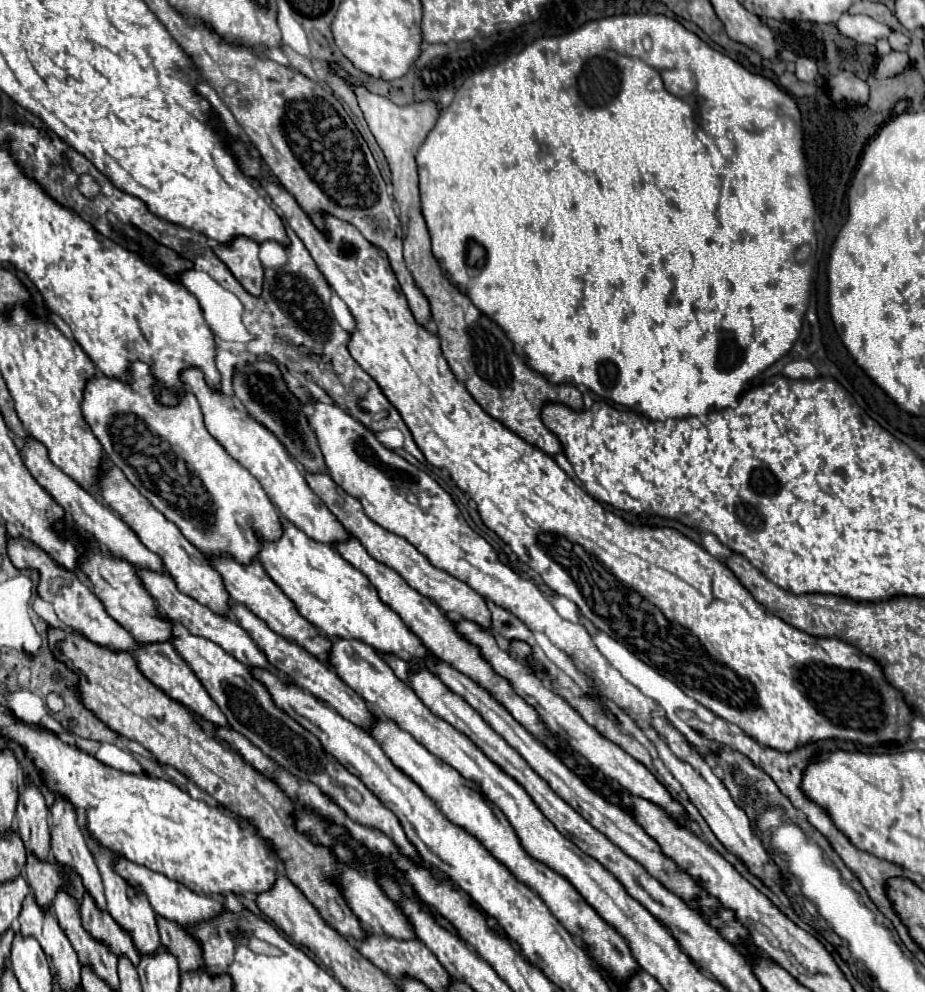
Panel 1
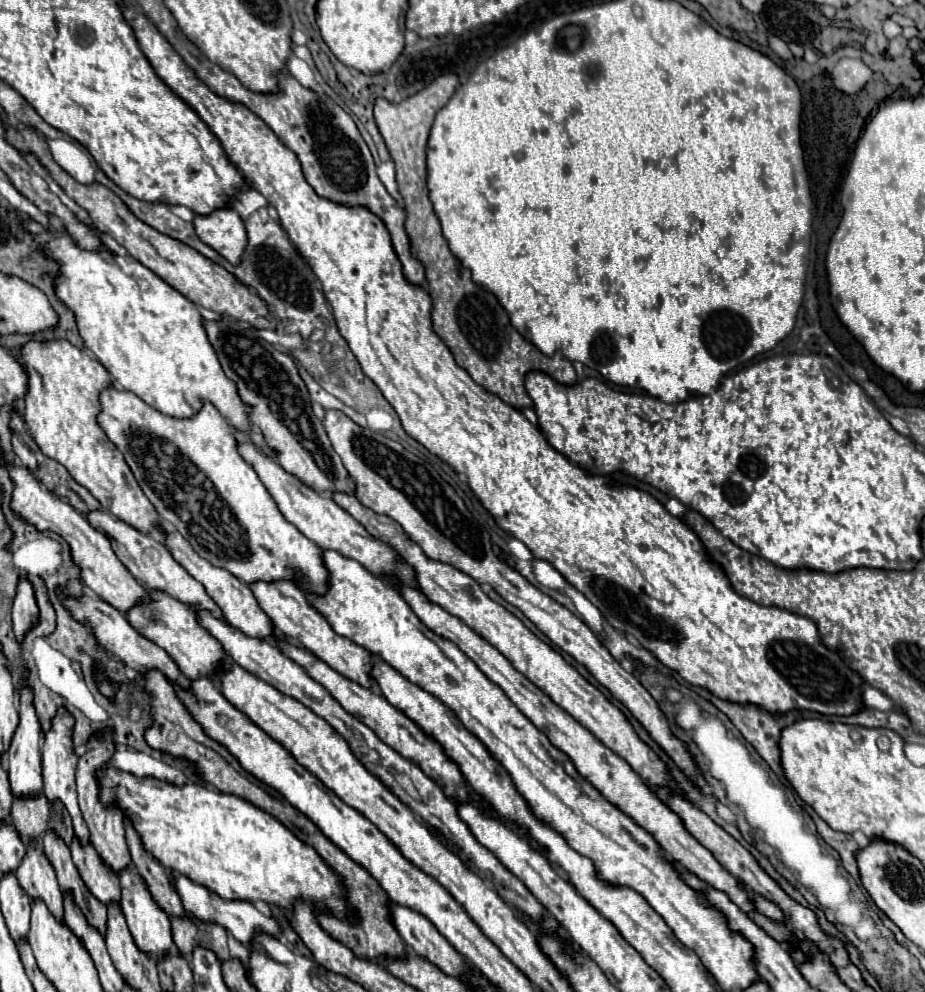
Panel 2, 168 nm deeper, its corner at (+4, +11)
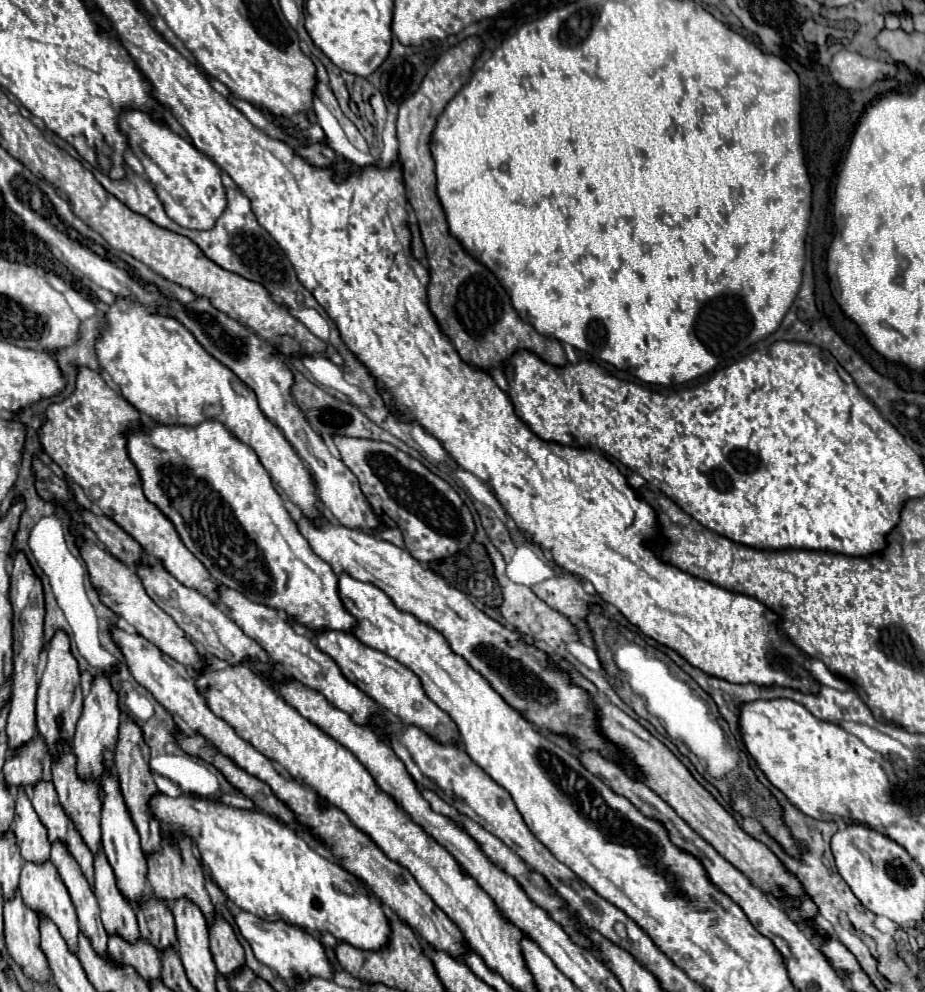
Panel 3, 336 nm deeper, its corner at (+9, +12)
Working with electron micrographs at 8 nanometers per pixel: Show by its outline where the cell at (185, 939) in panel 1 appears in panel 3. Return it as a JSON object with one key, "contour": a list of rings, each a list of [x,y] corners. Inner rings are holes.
{"contour":[[[128,719],[122,727],[120,727],[120,737],[118,737],[118,745],[116,745],[116,755],[114,755],[114,765],[116,765],[116,777],[118,777],[118,785],[124,797],[124,803],[128,805],[128,813],[138,829],[140,835],[140,849],[142,853],[148,857],[148,853],[156,853],[156,849],[160,849],[160,827],[158,821],[154,817],[150,817],[146,801],[150,799],[152,793],[156,793],[156,785],[148,767],[150,761],[150,749],[142,739],[142,731],[140,727]]]}

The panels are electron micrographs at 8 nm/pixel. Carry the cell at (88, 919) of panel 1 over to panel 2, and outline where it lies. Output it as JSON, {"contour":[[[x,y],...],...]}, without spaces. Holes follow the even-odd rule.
{"contour":[[[73,836],[71,842],[71,854],[73,862],[83,878],[83,882],[89,886],[89,890],[105,904],[109,902],[119,902],[121,900],[121,890],[119,890],[119,880],[115,872],[103,862],[103,858],[97,854],[93,844],[81,844],[79,838]]]}

